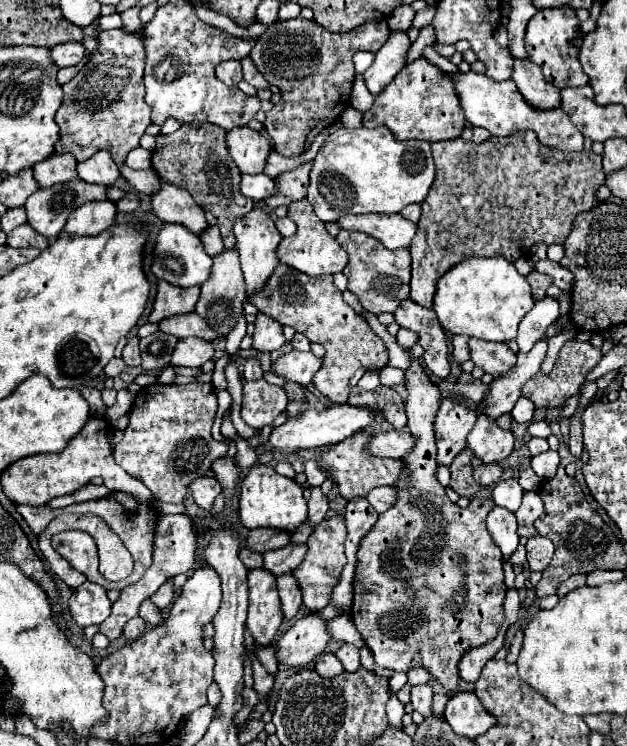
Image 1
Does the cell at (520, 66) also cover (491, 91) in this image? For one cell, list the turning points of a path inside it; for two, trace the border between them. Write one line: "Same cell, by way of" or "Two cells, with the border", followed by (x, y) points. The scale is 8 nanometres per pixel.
Two cells, with the border (511, 79), (517, 85), (519, 92), (525, 97), (525, 100), (535, 108), (553, 109), (561, 107)

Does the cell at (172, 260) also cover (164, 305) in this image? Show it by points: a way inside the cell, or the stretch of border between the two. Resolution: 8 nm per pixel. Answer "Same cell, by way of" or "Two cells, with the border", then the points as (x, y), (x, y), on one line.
Two cells, with the border (158, 279), (163, 279), (165, 280), (165, 282), (168, 282), (169, 284), (173, 284), (173, 286), (178, 286), (181, 288), (200, 286)

